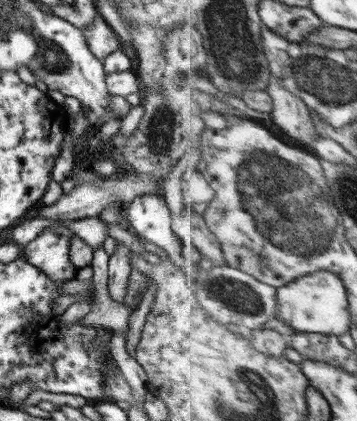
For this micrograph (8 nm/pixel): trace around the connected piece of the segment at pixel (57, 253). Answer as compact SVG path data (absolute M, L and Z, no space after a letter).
M62 222L60 225L54 223L50 227L46 227L36 239L25 244L22 248L22 256L30 265L34 265L41 269L50 279L54 281L69 281L78 276L78 266L71 261L70 240L73 239L75 233Z

